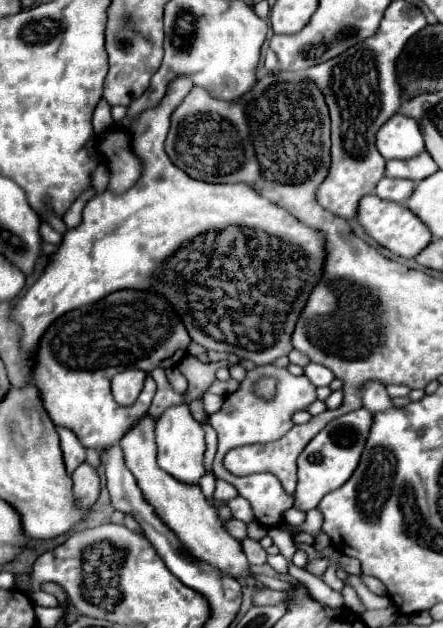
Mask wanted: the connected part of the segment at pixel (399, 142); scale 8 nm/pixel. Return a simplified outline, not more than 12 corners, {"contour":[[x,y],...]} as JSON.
{"contour":[[393,114],[377,132],[385,160],[425,150],[419,124]]}

